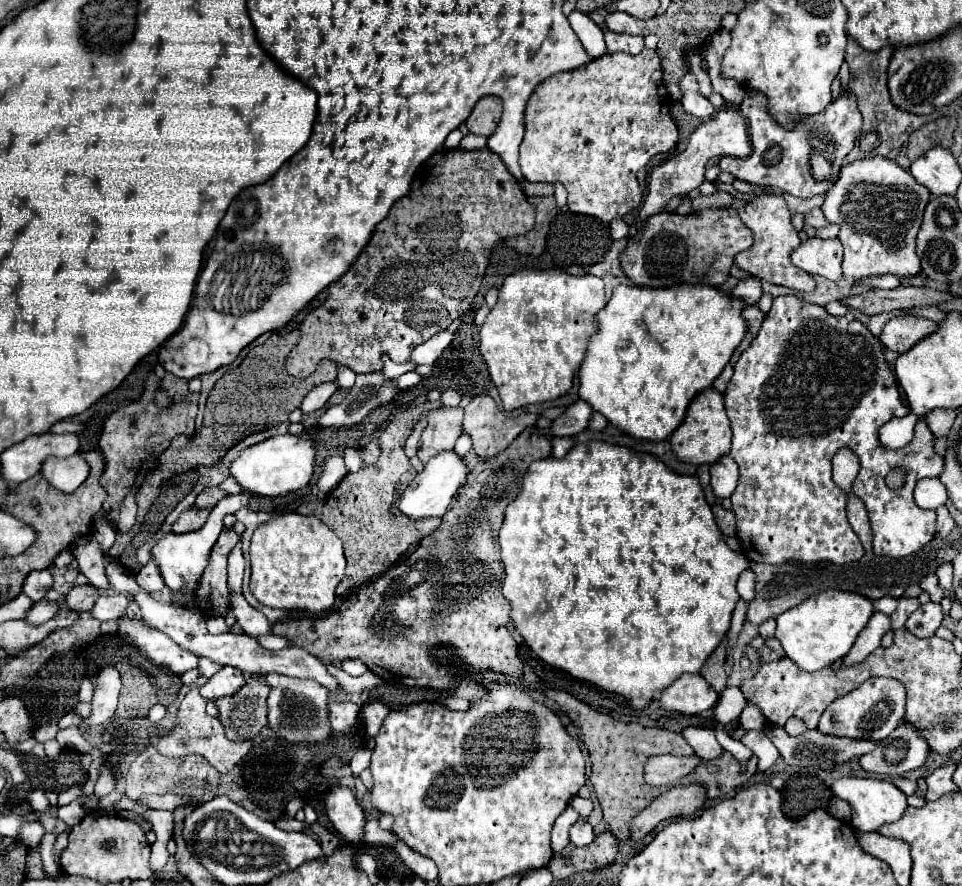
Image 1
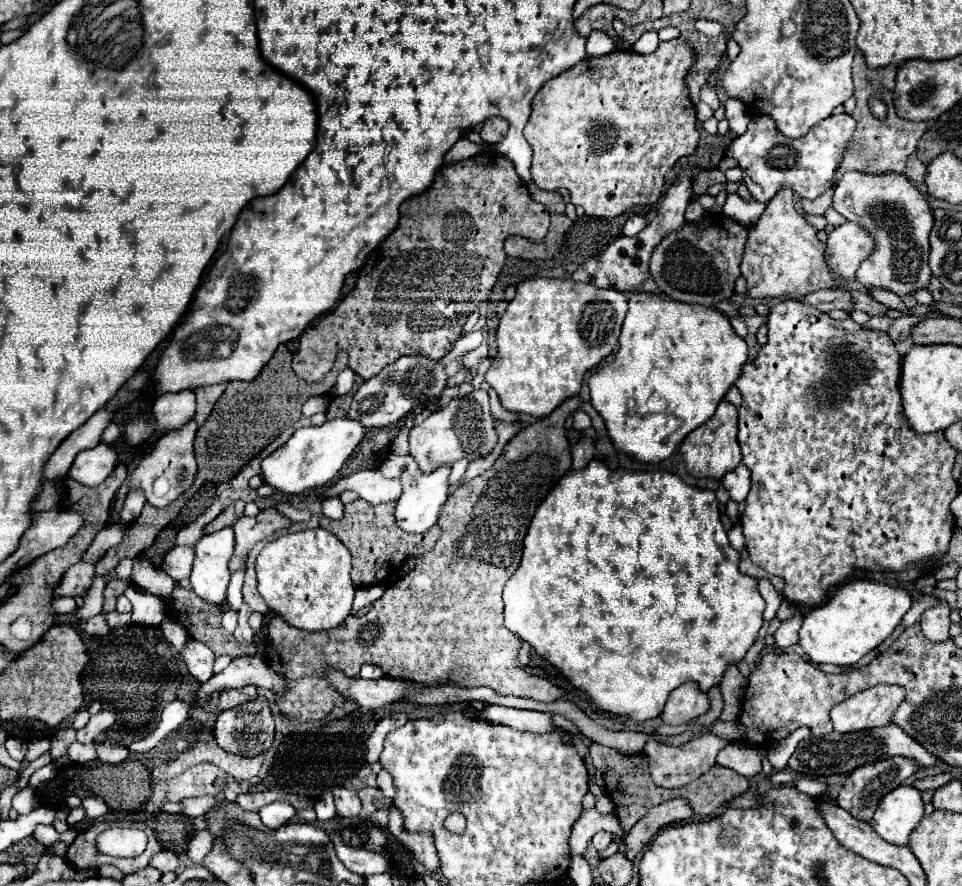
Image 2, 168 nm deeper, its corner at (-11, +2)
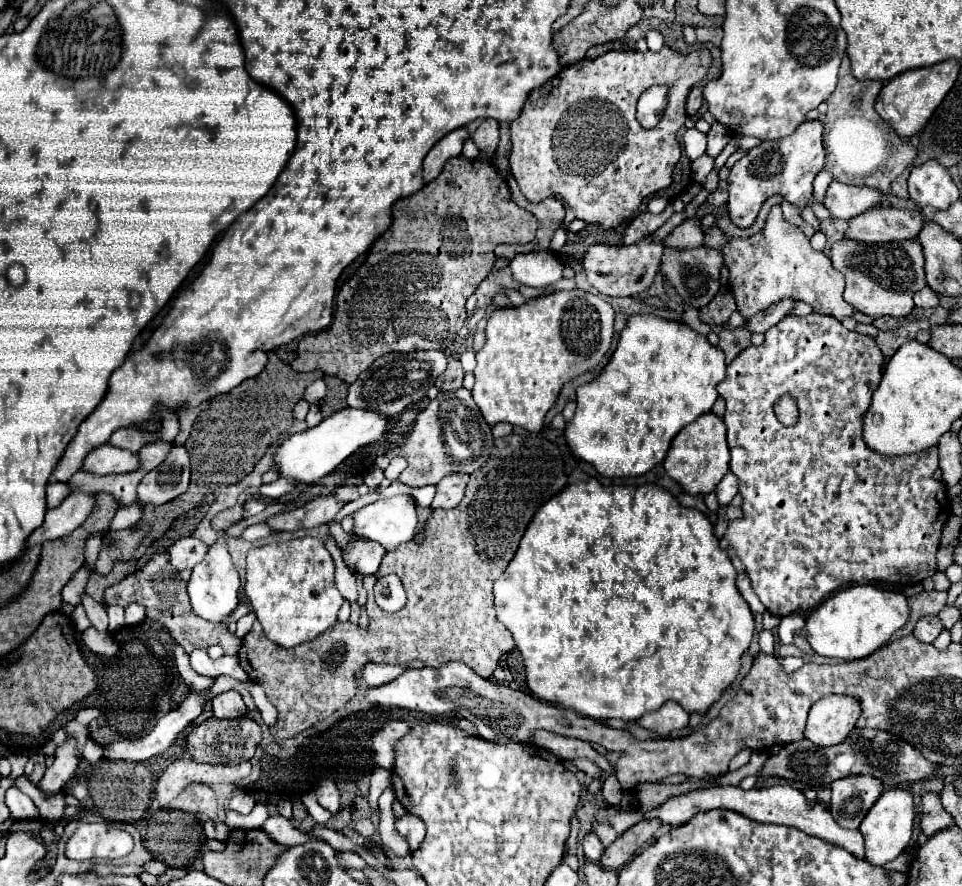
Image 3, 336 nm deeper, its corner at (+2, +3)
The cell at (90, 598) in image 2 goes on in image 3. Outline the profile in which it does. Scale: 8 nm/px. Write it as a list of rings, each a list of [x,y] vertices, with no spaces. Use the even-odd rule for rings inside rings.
[[[77,605],[77,607],[75,607],[75,611],[73,611],[71,619],[73,619],[73,623],[75,623],[75,627],[77,627],[79,631],[85,631],[85,629],[89,629],[89,627],[91,627],[91,621],[87,619],[85,609],[83,609],[81,605]]]

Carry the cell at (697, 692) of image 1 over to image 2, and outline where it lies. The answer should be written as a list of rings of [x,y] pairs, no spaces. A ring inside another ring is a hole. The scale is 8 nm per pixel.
[[[688,682],[688,684],[682,684],[680,688],[676,688],[668,696],[666,708],[660,714],[660,718],[670,726],[678,726],[678,724],[686,724],[686,722],[698,718],[700,714],[708,712],[708,708],[710,708],[708,694],[700,692],[700,688],[696,688],[696,684]]]

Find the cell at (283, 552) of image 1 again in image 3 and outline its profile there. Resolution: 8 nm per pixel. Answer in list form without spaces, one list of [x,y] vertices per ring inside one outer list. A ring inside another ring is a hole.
[[[313,537],[251,549],[247,555],[245,595],[263,633],[285,649],[311,641],[333,627],[343,605],[343,597],[335,587],[333,559],[325,545]]]

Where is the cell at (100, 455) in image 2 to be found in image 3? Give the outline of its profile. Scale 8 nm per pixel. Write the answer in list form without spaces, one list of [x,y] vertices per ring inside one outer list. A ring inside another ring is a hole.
[[[109,443],[93,449],[81,467],[83,471],[95,475],[111,475],[111,473],[131,473],[139,469],[139,455],[127,449],[113,447]]]

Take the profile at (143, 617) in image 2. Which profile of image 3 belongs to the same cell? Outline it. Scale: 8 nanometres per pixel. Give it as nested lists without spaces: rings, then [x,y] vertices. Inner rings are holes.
[[[133,603],[133,605],[129,605],[127,609],[125,609],[125,624],[126,626],[136,626],[141,623],[145,619],[145,609],[141,607],[141,605],[137,605],[137,603]]]

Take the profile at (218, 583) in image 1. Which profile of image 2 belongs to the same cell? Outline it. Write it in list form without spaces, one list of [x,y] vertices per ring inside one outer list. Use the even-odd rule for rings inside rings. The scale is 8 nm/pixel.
[[[266,508],[262,510],[258,516],[254,518],[246,518],[242,516],[234,526],[234,536],[236,536],[236,546],[234,546],[234,554],[230,560],[230,572],[238,572],[246,568],[246,560],[250,550],[254,548],[254,544],[258,544],[262,538],[270,536],[272,532],[288,526],[290,520],[280,516],[274,508]]]

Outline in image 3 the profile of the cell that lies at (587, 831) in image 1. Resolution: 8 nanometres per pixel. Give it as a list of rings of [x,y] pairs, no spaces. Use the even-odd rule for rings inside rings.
[[[589,833],[589,835],[583,839],[583,851],[585,851],[585,857],[587,857],[589,861],[595,861],[595,863],[597,863],[597,861],[601,859],[605,847],[603,847],[603,843],[599,841],[599,837],[597,837],[595,833]]]

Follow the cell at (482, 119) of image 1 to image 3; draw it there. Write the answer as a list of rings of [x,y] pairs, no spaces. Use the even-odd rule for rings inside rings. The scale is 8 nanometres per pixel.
[[[485,119],[477,127],[477,131],[471,135],[471,139],[479,147],[479,151],[483,151],[485,155],[491,157],[499,145],[499,123],[495,119]]]

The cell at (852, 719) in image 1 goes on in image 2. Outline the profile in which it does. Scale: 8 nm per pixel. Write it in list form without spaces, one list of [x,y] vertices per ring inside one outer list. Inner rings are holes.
[[[872,686],[836,704],[830,712],[836,732],[856,732],[864,728],[878,728],[892,722],[894,712],[904,702],[904,688],[900,686]]]

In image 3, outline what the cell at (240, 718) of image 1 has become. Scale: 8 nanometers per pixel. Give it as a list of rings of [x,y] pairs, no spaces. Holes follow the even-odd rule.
[[[207,719],[201,725],[193,727],[193,731],[187,737],[187,751],[197,763],[209,763],[209,765],[239,765],[243,761],[249,761],[255,755],[255,749],[261,741],[261,727],[247,719]]]

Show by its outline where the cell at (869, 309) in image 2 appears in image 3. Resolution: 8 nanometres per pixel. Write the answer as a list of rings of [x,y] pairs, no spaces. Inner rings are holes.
[[[775,205],[767,217],[767,225],[761,233],[747,239],[733,239],[723,247],[725,265],[729,269],[729,285],[737,301],[737,309],[745,319],[765,311],[781,299],[805,301],[819,315],[831,315],[837,321],[853,315],[853,307],[843,299],[845,281],[839,271],[833,269],[831,259],[823,251],[815,251],[803,231],[787,223]]]

